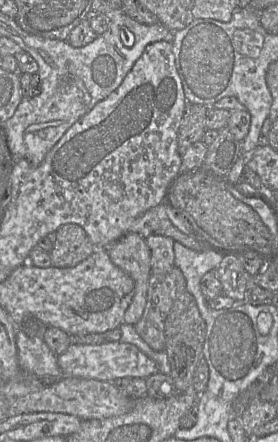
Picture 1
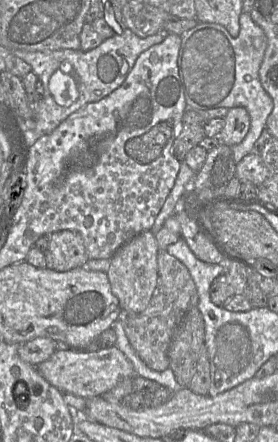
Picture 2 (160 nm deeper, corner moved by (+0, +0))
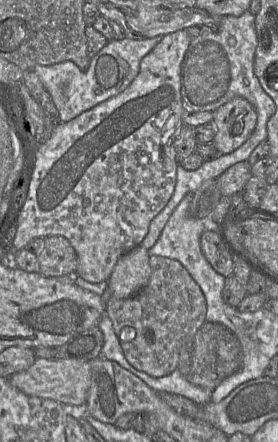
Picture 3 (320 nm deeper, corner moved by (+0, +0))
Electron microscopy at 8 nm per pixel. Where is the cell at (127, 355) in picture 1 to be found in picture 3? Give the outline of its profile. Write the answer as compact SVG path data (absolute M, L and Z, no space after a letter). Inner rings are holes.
M38 358L27 370L13 374L9 381L13 387L28 396L51 399L64 406L84 407L91 384L89 361L77 358Z

